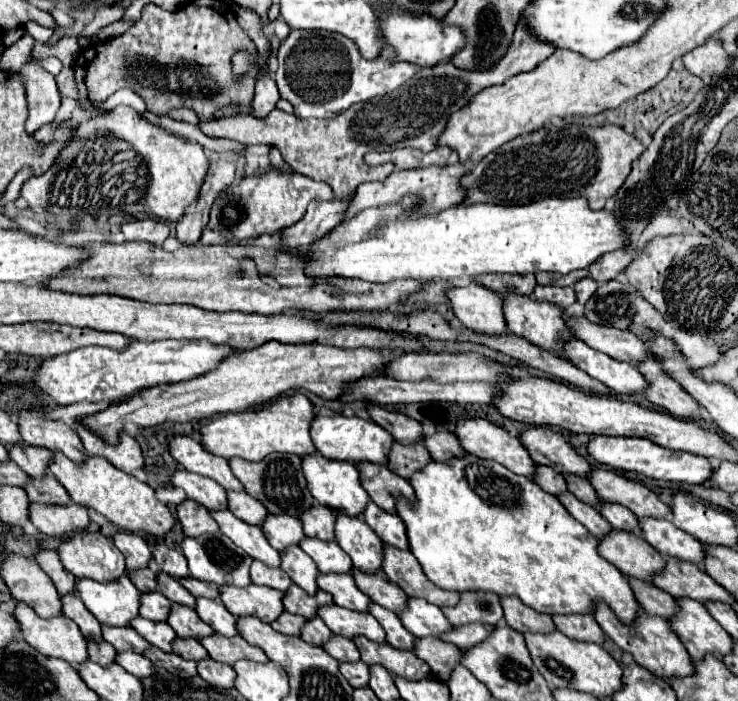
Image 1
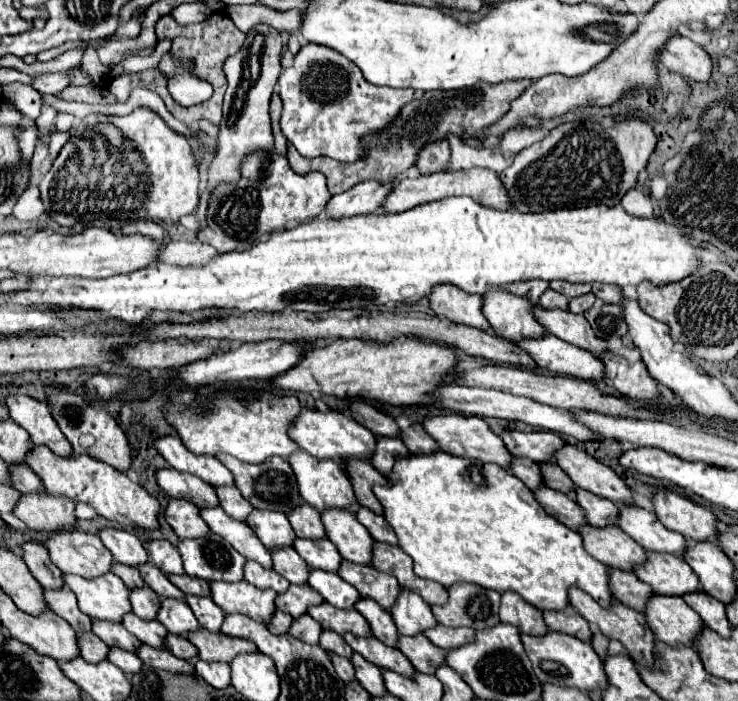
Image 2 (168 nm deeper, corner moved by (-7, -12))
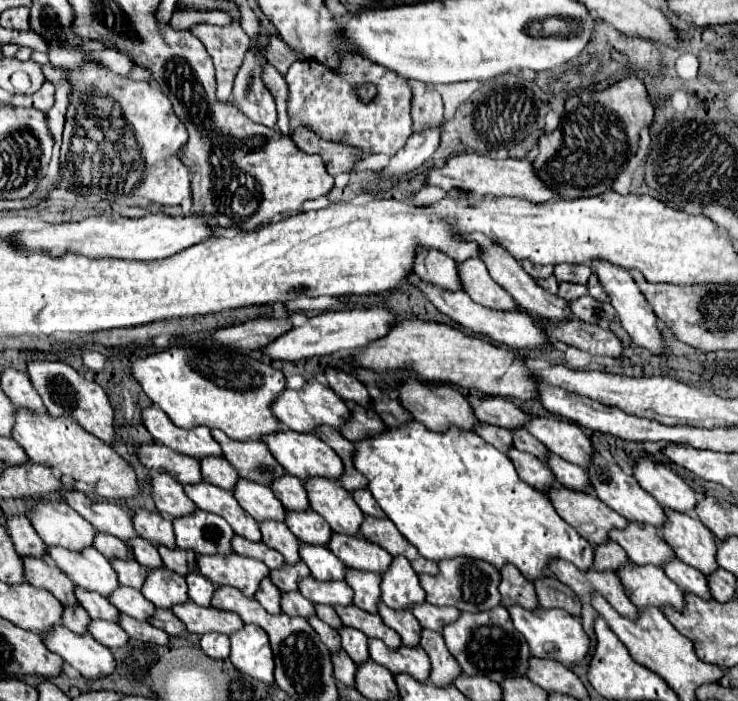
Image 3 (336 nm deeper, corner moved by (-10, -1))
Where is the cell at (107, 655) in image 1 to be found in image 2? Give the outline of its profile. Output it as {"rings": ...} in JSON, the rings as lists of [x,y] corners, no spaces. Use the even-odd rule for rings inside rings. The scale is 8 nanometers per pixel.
{"rings":[[[83,632],[77,634],[79,640],[79,654],[89,660],[89,662],[101,662],[107,658],[107,644],[103,640],[99,640],[93,632]]]}

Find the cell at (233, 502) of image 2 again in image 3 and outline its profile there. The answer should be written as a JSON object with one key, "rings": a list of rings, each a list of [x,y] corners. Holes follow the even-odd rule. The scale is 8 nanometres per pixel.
{"rings":[[[206,457],[206,461],[200,461],[200,465],[202,465],[202,477],[206,483],[226,491],[234,491],[240,477],[224,457]]]}

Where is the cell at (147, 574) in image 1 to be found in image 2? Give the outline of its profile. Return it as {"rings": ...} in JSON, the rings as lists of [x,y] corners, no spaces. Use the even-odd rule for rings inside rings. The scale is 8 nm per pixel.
{"rings":[[[113,562],[113,564],[111,564],[111,572],[113,572],[115,576],[119,576],[119,578],[125,582],[127,588],[141,588],[141,586],[145,586],[145,582],[143,582],[143,578],[141,578],[141,574],[139,574],[137,568],[131,568],[131,566],[127,566],[127,564],[117,564],[117,562]]]}

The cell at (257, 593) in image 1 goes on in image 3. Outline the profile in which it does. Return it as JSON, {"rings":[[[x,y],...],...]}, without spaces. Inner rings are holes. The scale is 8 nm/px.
{"rings":[[[198,557],[198,571],[208,577],[216,587],[230,585],[240,589],[246,597],[254,597],[262,579],[270,575],[270,569],[262,561],[250,557]]]}

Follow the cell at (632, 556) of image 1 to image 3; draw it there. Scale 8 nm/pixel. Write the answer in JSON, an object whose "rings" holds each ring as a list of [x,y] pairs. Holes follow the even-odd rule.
{"rings":[[[562,485],[550,491],[554,509],[592,545],[602,545],[610,539],[612,529],[624,529],[628,525],[618,513],[606,507],[596,495],[574,493]]]}

